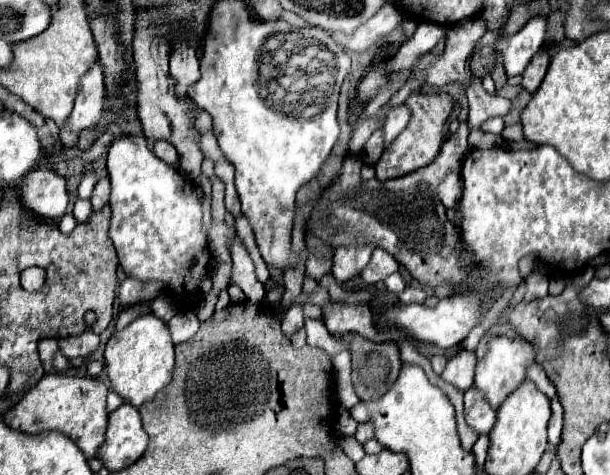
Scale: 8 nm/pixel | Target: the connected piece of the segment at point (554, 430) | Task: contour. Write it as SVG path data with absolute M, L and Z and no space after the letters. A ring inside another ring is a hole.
M552 400L552 418L548 422L548 442L558 446L562 434L562 406L558 400Z

